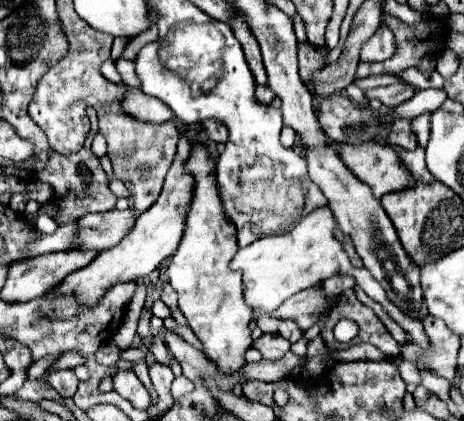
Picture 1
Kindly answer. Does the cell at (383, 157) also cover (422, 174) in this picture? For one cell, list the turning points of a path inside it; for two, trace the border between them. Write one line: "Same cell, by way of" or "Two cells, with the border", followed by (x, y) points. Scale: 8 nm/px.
Two cells, with the border (393, 147), (393, 149), (400, 155), (402, 162), (408, 167), (408, 170), (412, 173), (412, 176), (417, 181)

